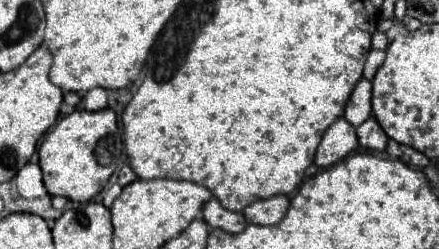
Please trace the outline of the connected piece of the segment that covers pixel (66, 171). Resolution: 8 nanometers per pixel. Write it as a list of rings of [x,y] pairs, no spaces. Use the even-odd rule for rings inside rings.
[[[110,108],[86,112],[74,110],[54,124],[38,146],[40,168],[48,194],[66,196],[70,200],[90,200],[96,196],[114,172],[114,146],[118,134],[118,118]]]

